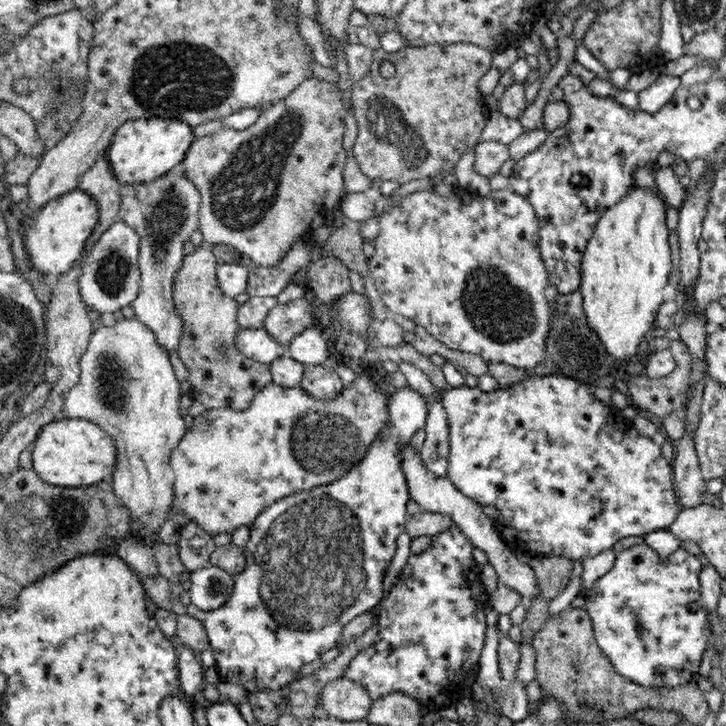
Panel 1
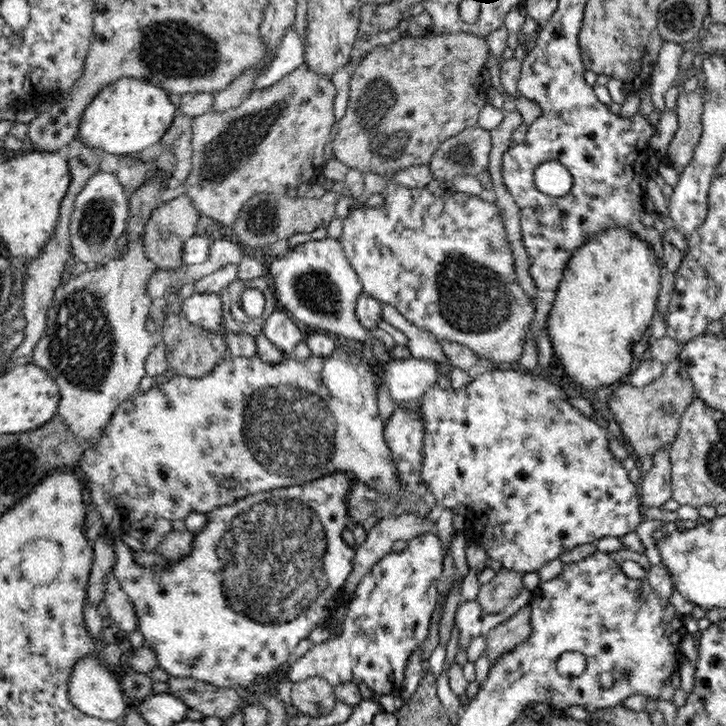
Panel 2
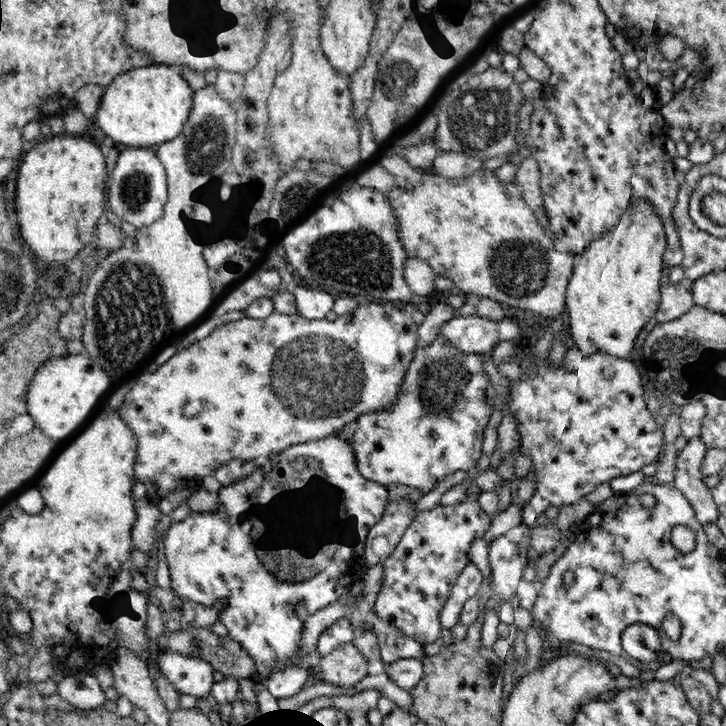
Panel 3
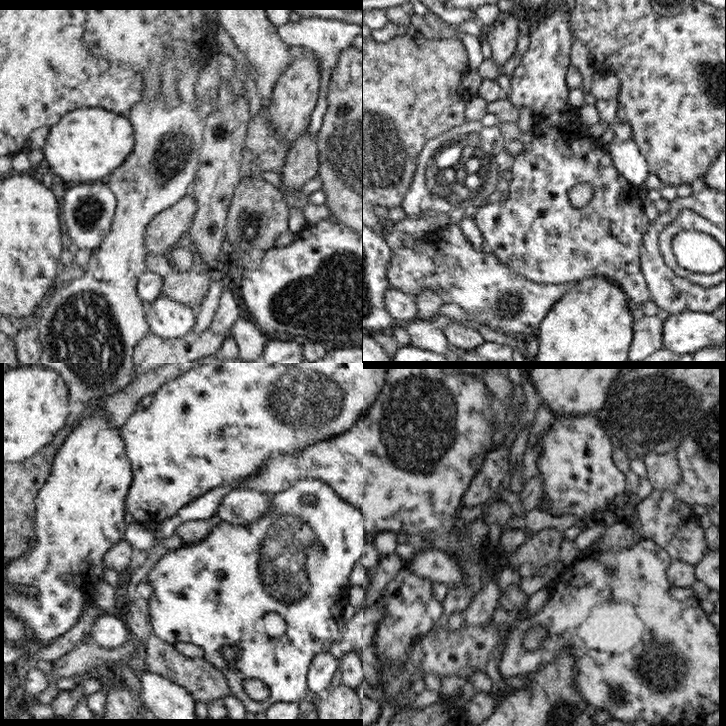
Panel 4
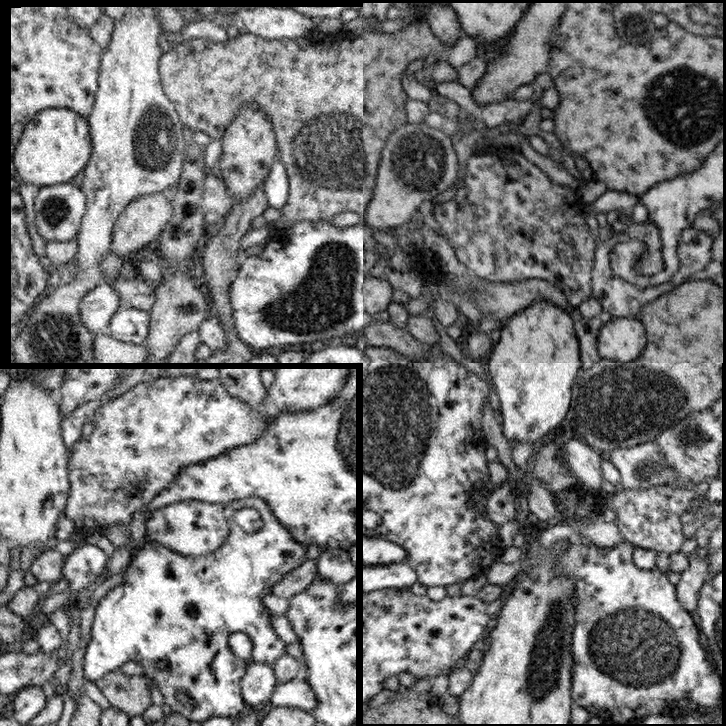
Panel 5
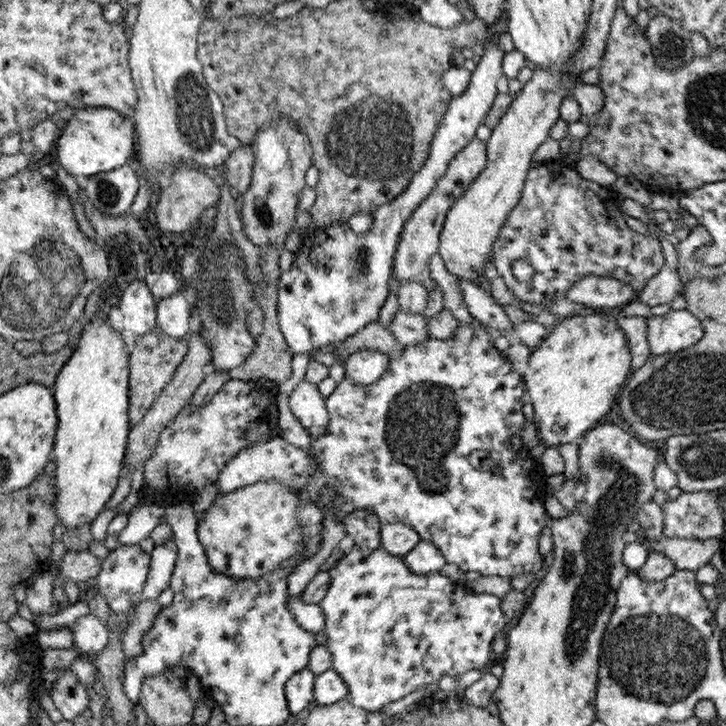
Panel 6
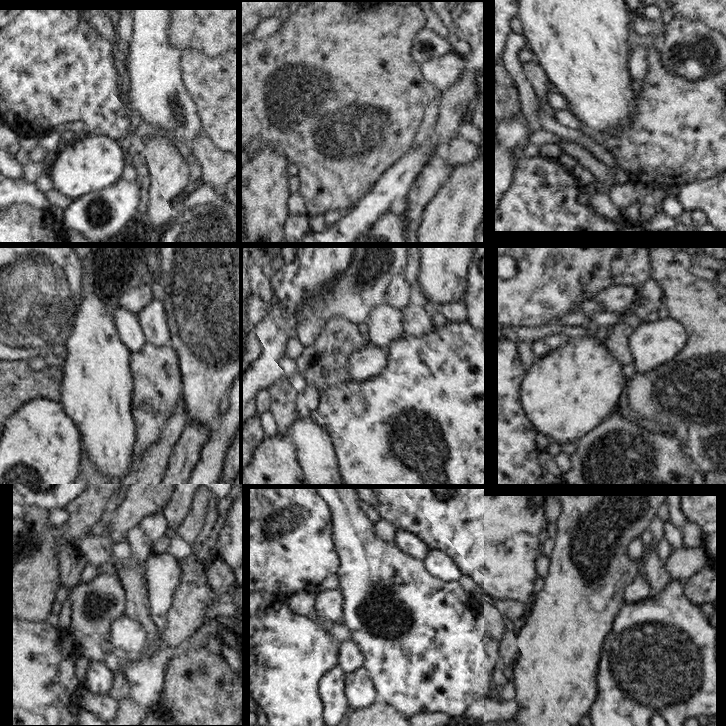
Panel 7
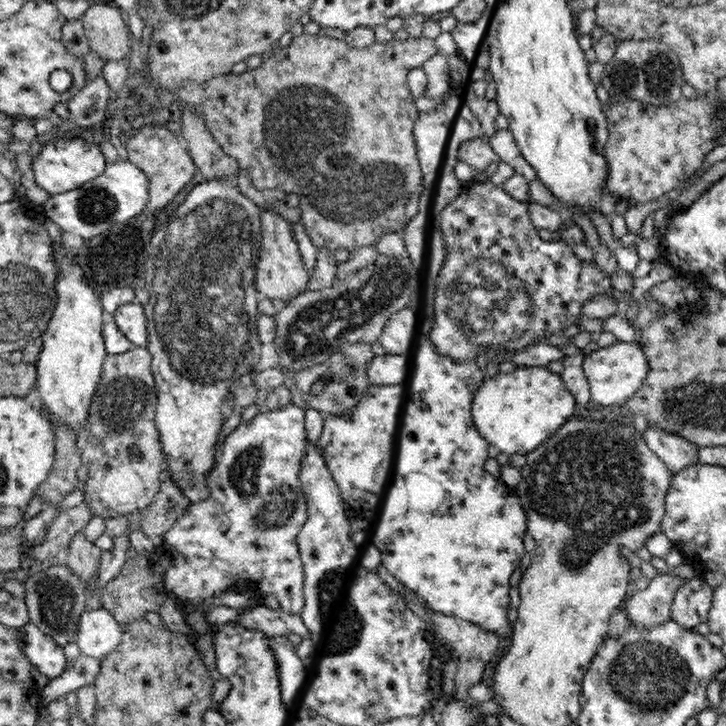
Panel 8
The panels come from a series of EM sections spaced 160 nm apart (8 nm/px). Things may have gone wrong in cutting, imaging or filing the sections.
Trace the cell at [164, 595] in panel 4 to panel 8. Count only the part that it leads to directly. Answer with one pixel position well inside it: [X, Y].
[256, 714]

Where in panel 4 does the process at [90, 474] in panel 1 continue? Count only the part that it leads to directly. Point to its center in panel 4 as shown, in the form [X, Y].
[19, 416]

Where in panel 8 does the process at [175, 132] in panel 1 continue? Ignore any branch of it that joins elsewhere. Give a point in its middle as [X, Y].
[64, 165]

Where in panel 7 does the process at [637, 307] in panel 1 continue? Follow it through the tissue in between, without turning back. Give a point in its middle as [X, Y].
[570, 392]

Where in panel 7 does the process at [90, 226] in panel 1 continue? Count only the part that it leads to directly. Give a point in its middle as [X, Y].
[9, 282]

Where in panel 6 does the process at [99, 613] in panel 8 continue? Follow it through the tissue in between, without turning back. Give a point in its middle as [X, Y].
[91, 636]

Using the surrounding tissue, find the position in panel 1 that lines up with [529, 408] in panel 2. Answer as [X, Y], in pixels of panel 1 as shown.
[561, 409]

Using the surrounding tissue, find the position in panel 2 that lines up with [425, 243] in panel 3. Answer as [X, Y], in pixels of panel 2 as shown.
[390, 276]

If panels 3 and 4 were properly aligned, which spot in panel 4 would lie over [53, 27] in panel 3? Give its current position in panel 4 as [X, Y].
[7, 69]

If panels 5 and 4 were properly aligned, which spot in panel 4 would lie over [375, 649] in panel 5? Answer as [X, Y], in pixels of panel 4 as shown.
[405, 669]

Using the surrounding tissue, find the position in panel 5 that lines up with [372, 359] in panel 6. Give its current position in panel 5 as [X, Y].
[350, 358]

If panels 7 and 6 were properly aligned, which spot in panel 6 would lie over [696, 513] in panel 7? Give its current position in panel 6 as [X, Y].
[704, 508]

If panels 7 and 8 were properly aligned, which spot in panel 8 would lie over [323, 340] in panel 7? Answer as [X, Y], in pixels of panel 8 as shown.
[331, 355]

